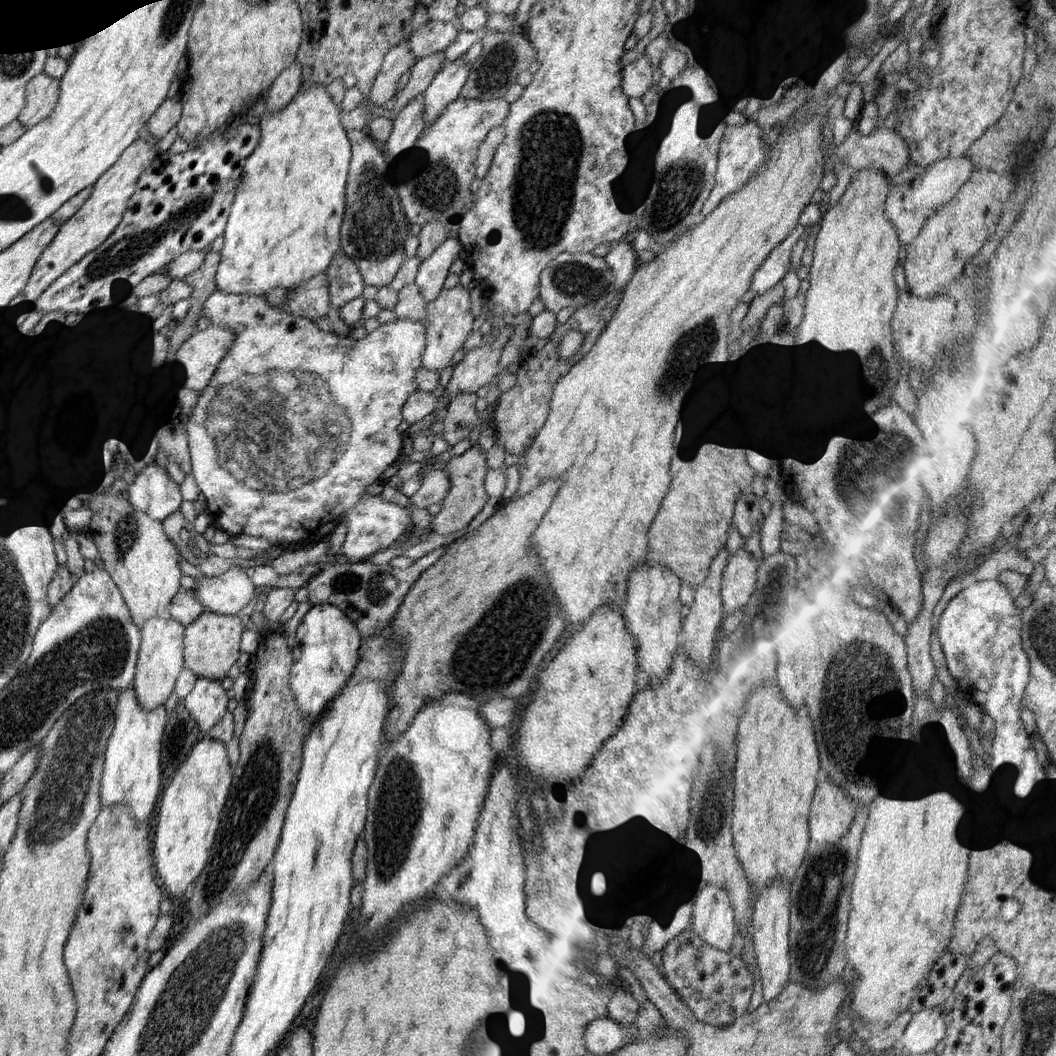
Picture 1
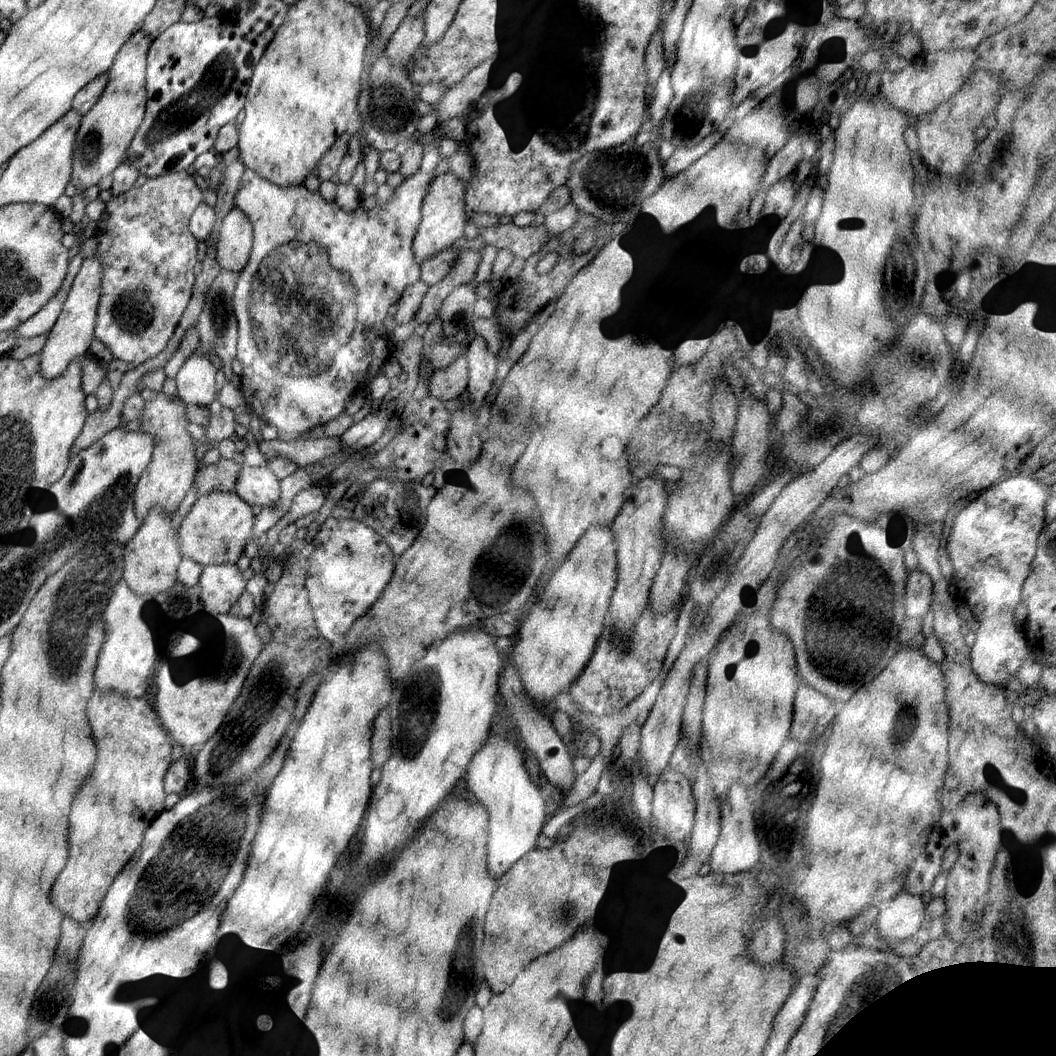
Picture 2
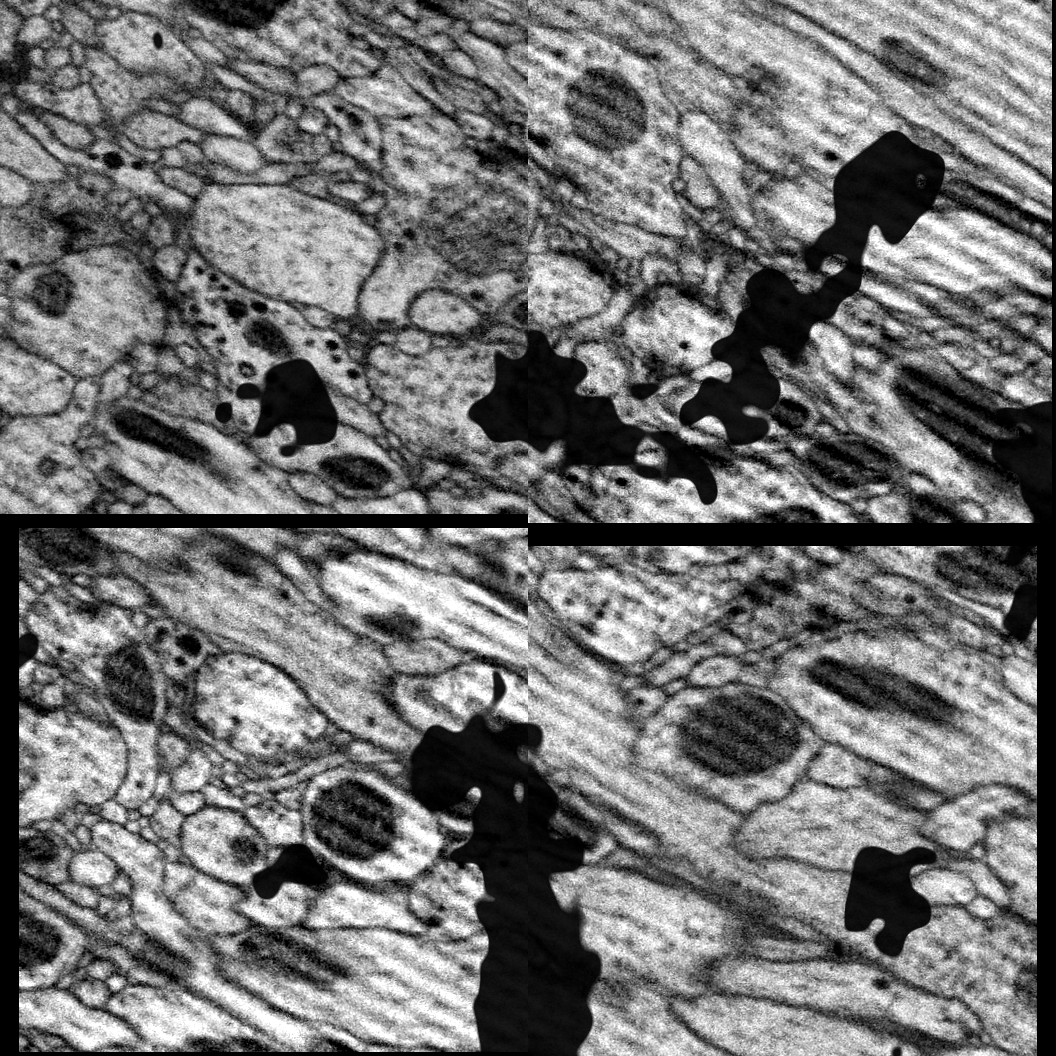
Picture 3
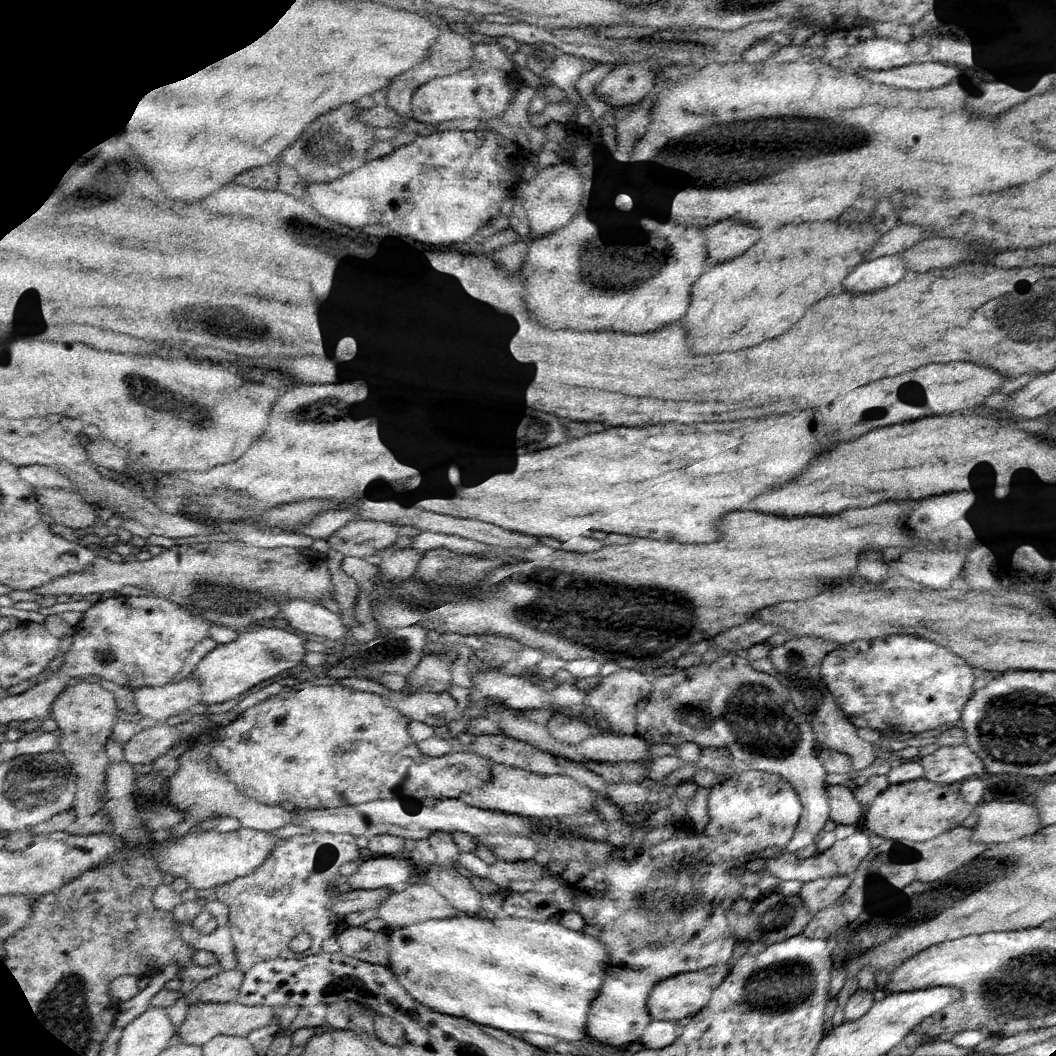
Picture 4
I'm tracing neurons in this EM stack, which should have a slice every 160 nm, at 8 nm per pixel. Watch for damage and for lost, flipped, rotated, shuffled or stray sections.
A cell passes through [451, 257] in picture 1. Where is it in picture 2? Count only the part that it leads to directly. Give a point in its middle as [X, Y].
[375, 251]

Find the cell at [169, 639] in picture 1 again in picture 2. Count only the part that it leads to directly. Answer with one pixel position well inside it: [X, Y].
[151, 564]

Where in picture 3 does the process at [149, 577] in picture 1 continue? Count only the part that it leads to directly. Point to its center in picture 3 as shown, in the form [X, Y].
[209, 904]

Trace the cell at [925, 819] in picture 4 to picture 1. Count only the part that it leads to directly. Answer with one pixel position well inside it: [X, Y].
[213, 645]

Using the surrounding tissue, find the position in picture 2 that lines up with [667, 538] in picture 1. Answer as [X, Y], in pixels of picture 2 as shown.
[667, 430]

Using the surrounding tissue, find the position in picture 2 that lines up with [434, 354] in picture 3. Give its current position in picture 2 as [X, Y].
[190, 237]

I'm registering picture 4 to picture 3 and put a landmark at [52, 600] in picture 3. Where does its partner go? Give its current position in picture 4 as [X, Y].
[659, 688]

